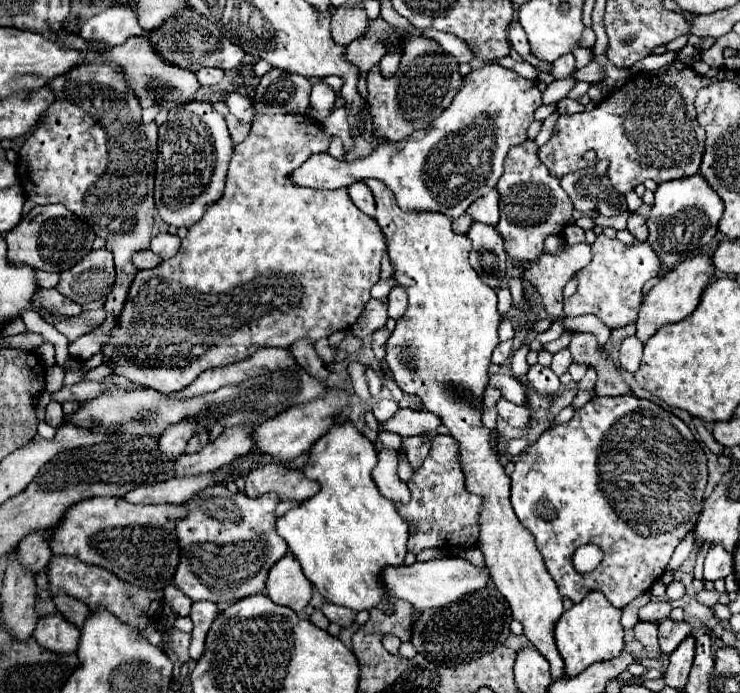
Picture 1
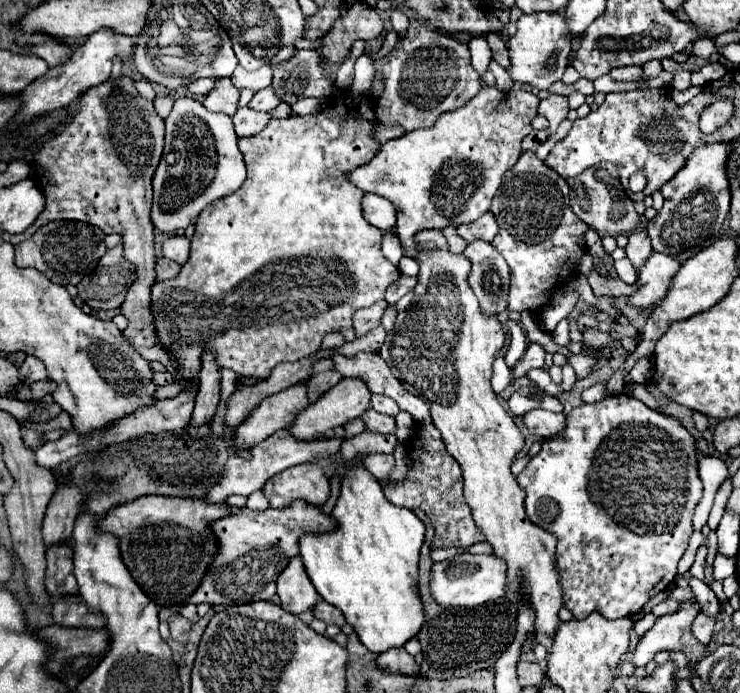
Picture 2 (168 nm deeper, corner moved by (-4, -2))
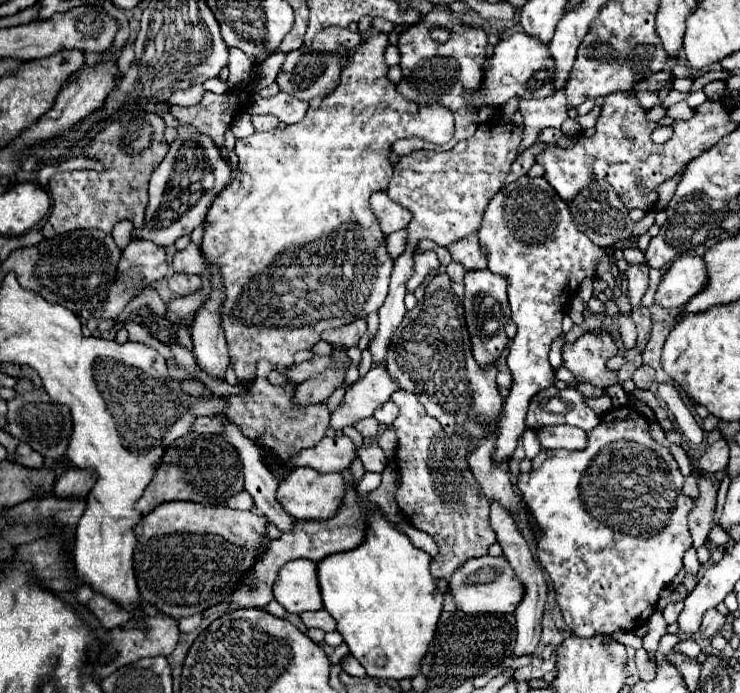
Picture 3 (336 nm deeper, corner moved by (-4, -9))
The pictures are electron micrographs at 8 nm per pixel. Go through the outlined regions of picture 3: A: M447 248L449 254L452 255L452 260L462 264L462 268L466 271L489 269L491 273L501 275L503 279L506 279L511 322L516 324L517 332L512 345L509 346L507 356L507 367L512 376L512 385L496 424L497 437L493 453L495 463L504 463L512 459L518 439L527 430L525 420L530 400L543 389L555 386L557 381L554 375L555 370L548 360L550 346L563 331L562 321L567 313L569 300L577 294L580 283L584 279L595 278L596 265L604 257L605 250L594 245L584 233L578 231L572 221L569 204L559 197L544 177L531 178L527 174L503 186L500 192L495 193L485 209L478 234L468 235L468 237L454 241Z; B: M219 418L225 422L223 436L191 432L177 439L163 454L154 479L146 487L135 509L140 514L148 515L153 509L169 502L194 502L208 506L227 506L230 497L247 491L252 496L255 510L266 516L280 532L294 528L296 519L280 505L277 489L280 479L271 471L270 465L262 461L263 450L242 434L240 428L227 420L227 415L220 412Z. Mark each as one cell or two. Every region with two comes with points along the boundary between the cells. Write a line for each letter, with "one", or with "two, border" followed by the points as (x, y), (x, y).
A: two, border (478, 234), (478, 244), (485, 254), (487, 268)
B: two, border (222, 437), (237, 451), (242, 463), (244, 489)

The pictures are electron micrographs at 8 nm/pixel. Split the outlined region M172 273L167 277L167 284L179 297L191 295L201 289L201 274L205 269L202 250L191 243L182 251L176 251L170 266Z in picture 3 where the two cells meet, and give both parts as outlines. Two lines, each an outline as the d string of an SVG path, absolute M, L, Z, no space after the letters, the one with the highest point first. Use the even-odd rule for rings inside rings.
M190 242L182 251L176 251L170 269L172 273L201 275L205 265L200 246Z
M170 273L166 280L171 291L179 297L196 293L202 286L201 275Z

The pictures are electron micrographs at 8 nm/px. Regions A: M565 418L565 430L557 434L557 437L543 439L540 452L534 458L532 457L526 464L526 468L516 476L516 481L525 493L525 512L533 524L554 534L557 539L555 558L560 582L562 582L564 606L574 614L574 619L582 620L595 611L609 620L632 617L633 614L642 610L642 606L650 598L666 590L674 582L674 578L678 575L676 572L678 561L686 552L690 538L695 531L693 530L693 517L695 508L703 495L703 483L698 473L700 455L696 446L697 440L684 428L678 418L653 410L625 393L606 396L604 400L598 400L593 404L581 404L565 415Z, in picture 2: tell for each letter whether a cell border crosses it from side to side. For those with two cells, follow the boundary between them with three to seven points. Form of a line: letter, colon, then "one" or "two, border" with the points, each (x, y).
A: one

